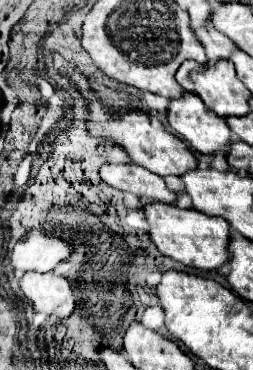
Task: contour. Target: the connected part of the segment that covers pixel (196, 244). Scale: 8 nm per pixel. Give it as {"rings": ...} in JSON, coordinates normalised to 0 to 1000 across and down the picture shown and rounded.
{"rings":[[[593,551],[569,573],[593,605],[593,643],[648,692],[672,692],[727,719],[775,724],[783,735],[854,735],[901,714],[901,659],[917,632],[885,589],[830,589],[783,568],[719,568],[672,551]]]}

